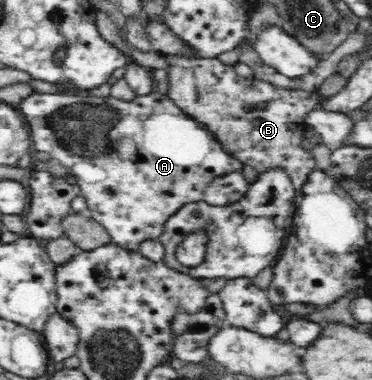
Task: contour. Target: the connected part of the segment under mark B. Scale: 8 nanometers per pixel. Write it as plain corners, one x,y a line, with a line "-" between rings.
178,55
166,58
170,64
167,97
187,116
210,130
226,153
251,165
257,172
284,166
298,191
308,183
310,175
318,171
312,154
300,147
302,124
322,103
317,91
290,90
261,81
250,87
235,75
230,65
218,58
188,60

